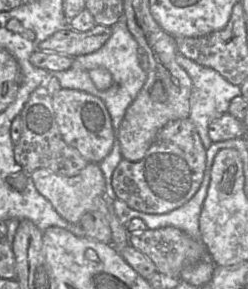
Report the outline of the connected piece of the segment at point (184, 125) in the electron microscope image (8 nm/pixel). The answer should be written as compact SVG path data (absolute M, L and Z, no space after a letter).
M188 118L166 124L157 134L140 161L122 159L113 171L111 187L116 196L131 209L147 214L164 214L188 202L199 190L205 170L206 148Z

